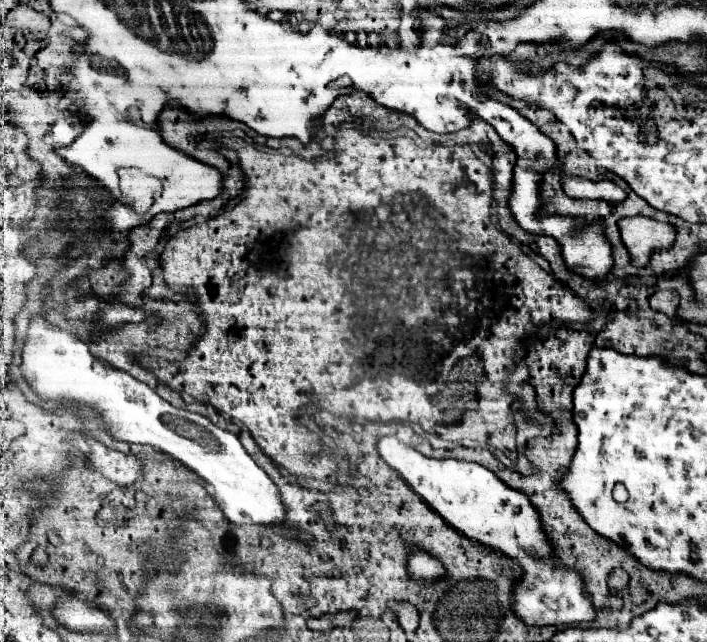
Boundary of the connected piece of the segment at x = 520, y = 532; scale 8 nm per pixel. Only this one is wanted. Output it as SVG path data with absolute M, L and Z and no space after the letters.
M385 436L379 440L379 454L381 458L395 468L405 480L407 484L421 496L425 498L425 502L431 508L437 508L437 514L455 530L459 530L463 536L467 536L473 542L479 542L495 552L501 552L509 558L517 558L521 568L523 568L523 578L521 582L515 586L513 598L515 598L515 612L521 616L523 622L527 624L553 624L553 626L561 626L561 624L571 624L571 622L587 622L595 618L595 608L591 604L591 600L587 598L585 590L583 590L583 582L581 576L575 570L567 570L567 568L557 568L551 560L551 546L549 540L545 538L543 530L541 530L541 520L537 510L531 506L529 498L517 490L511 490L509 486L505 486L491 470L483 468L481 464L475 462L463 462L463 460L433 460L433 458L425 458L423 454L419 454L417 450L401 444L397 438L393 436Z

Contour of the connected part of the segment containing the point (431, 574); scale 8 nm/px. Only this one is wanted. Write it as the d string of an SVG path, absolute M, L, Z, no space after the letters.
M413 550L413 556L409 556L409 570L413 572L413 578L425 580L425 582L435 582L437 578L445 576L445 570L441 568L441 564L423 550Z

